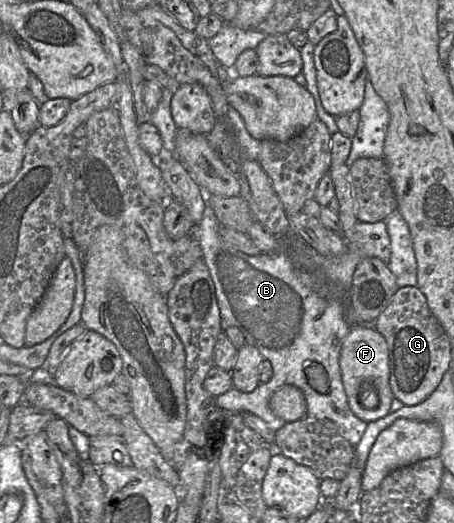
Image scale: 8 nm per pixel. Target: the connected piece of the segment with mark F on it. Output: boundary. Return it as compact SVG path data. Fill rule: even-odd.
M353 325L341 347L339 365L342 383L346 393L348 405L354 415L360 420L371 423L390 413L390 406L394 398L389 384L389 351L385 338L373 325ZM375 387L378 403L364 407L359 403L360 388Z

